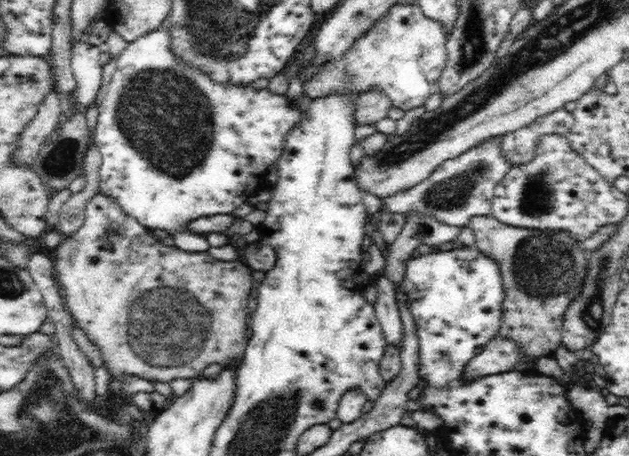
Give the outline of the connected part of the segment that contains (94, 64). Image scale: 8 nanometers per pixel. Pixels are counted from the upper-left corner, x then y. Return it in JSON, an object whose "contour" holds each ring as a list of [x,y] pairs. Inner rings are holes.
{"contour":[[[79,40],[74,48],[74,63],[71,71],[77,80],[76,104],[91,106],[95,102],[97,90],[101,86],[101,51],[96,43]]]}

